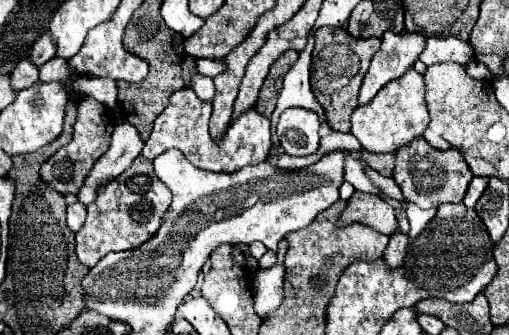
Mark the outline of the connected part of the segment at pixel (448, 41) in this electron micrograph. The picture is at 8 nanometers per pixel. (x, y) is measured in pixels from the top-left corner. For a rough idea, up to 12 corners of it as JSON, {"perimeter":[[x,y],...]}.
{"perimeter":[[427,38],[419,60],[467,64],[473,58],[469,42],[457,38]]}

